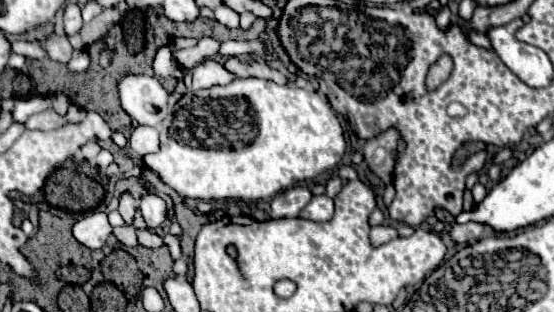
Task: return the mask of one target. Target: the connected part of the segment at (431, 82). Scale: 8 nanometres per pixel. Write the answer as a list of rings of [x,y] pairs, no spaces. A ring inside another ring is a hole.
[[[447,54],[439,56],[437,62],[431,64],[431,68],[429,68],[429,72],[427,72],[427,80],[425,80],[427,90],[435,90],[439,84],[443,84],[443,82],[449,78],[451,70],[453,70],[453,60],[451,60],[451,56],[447,56]]]

